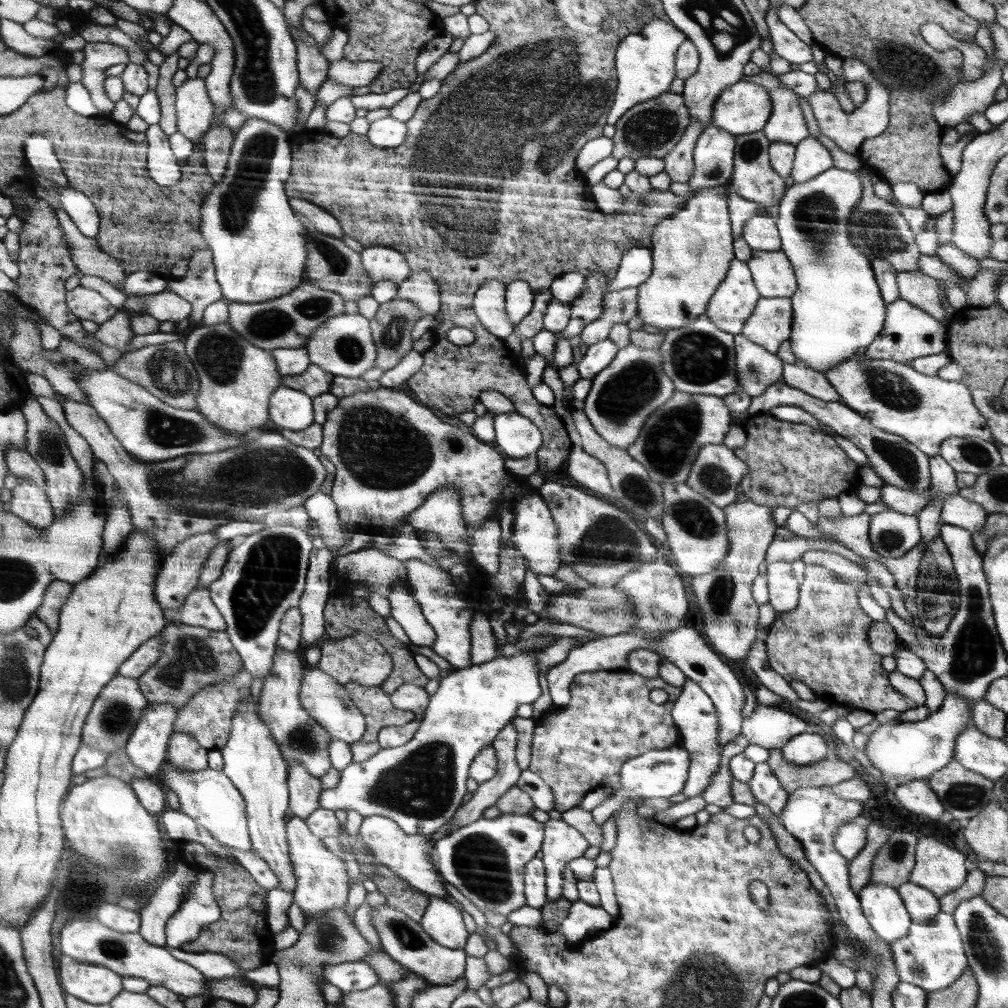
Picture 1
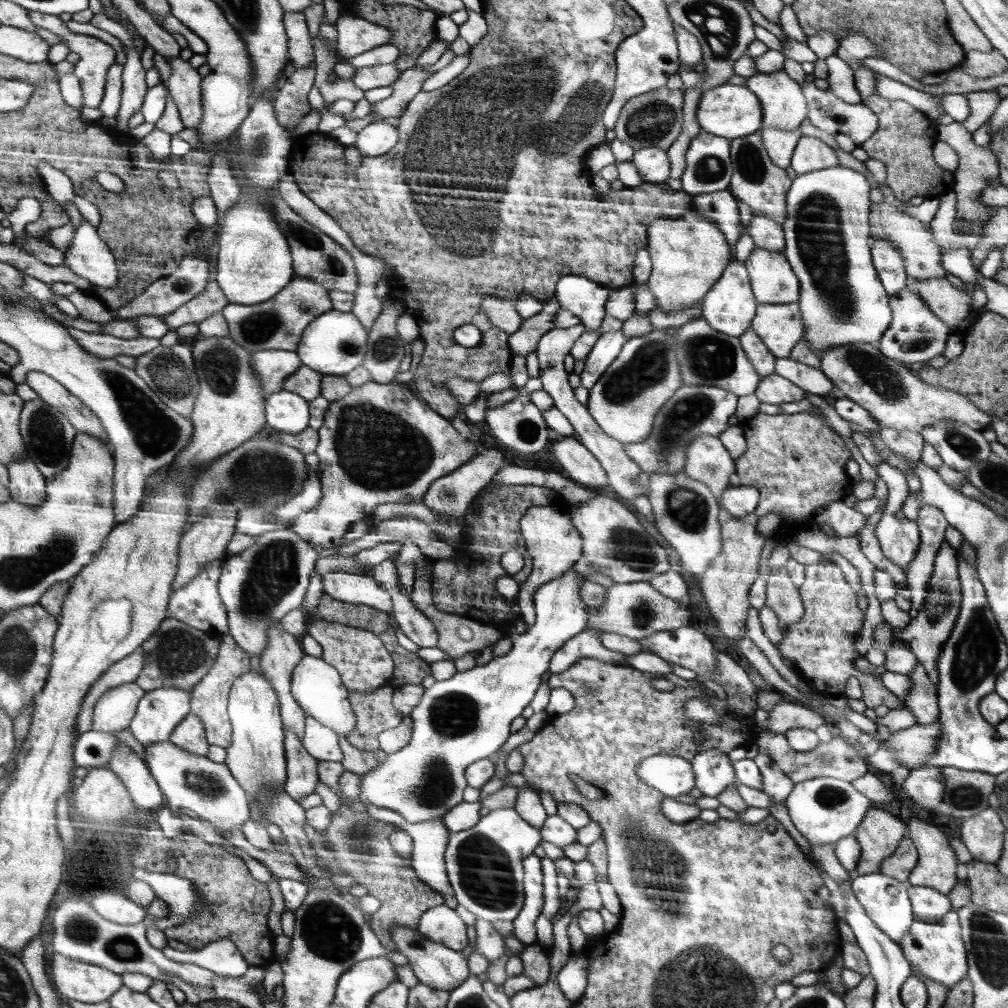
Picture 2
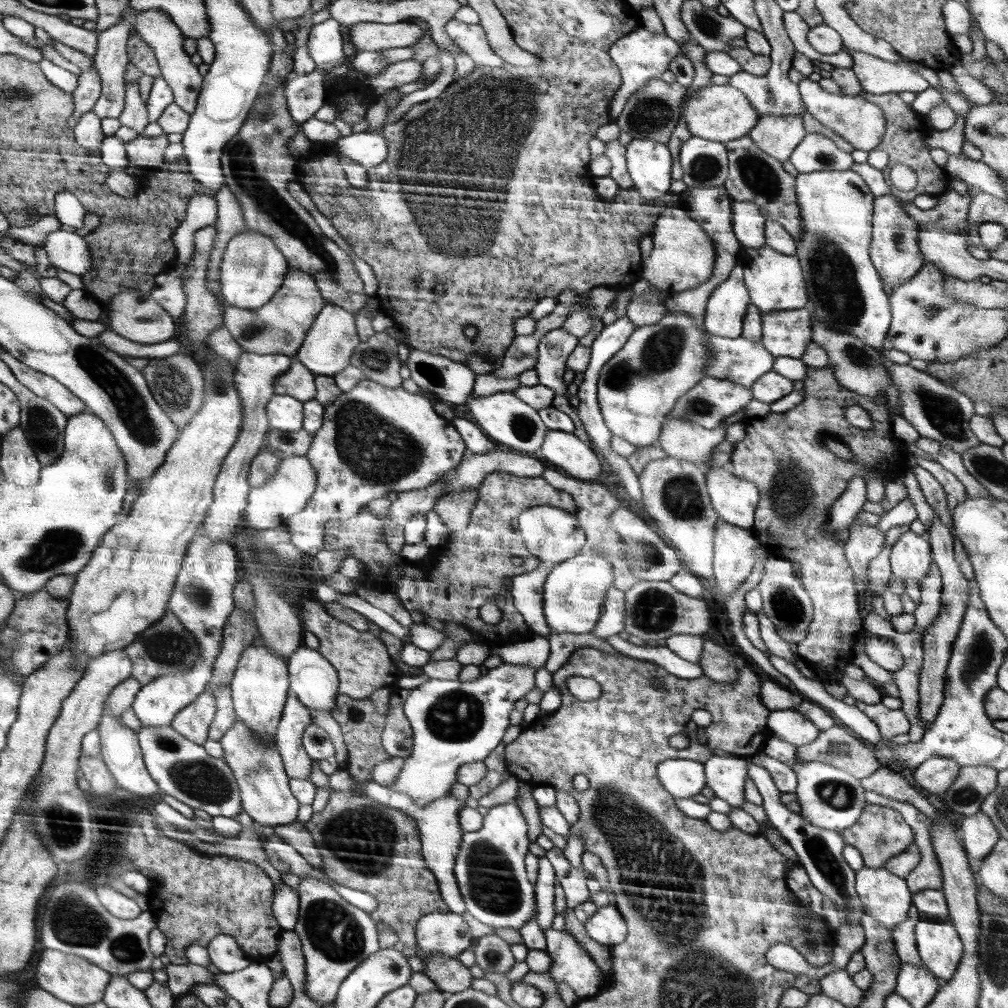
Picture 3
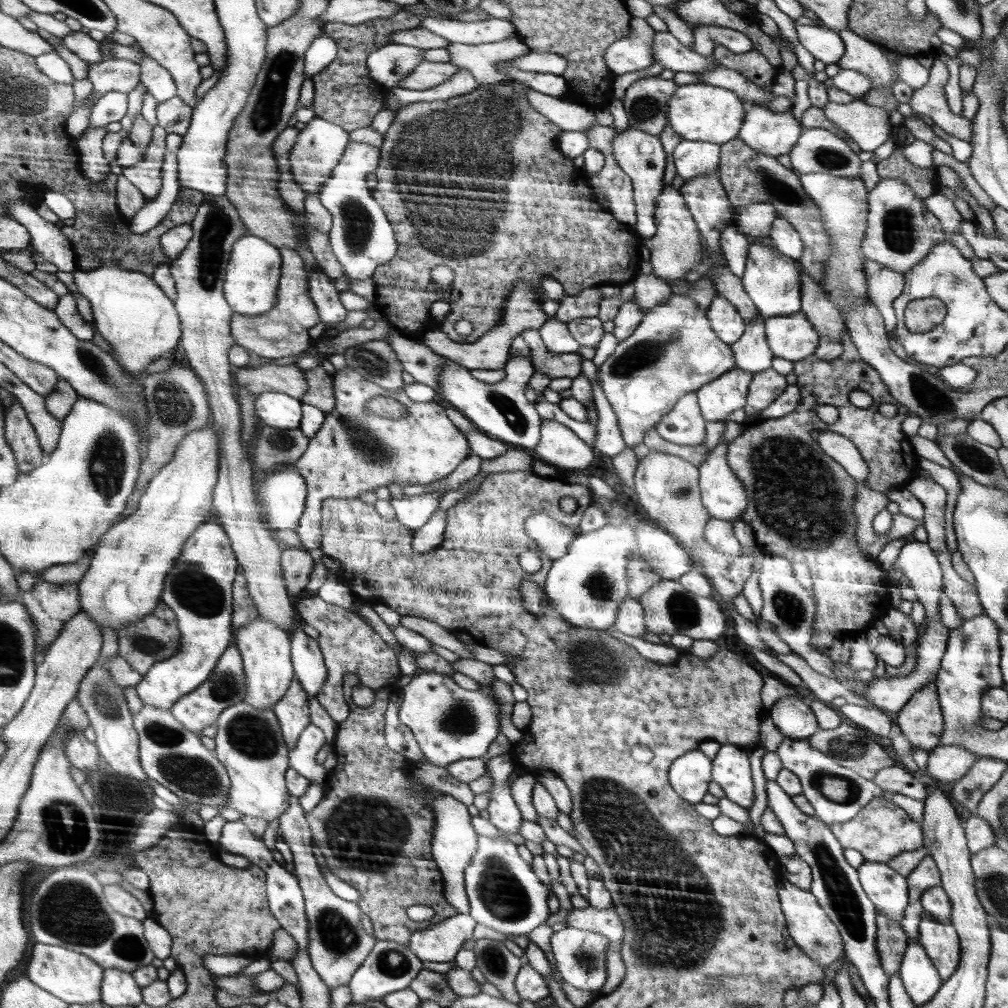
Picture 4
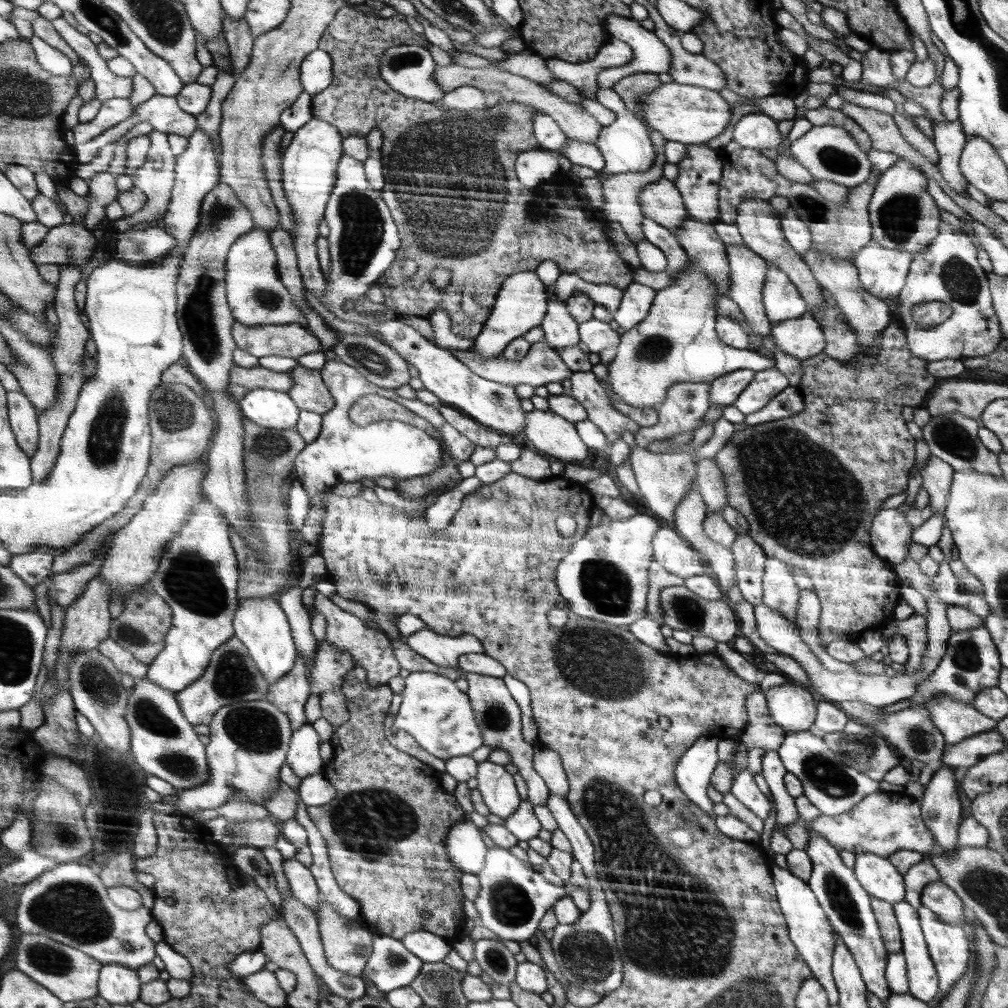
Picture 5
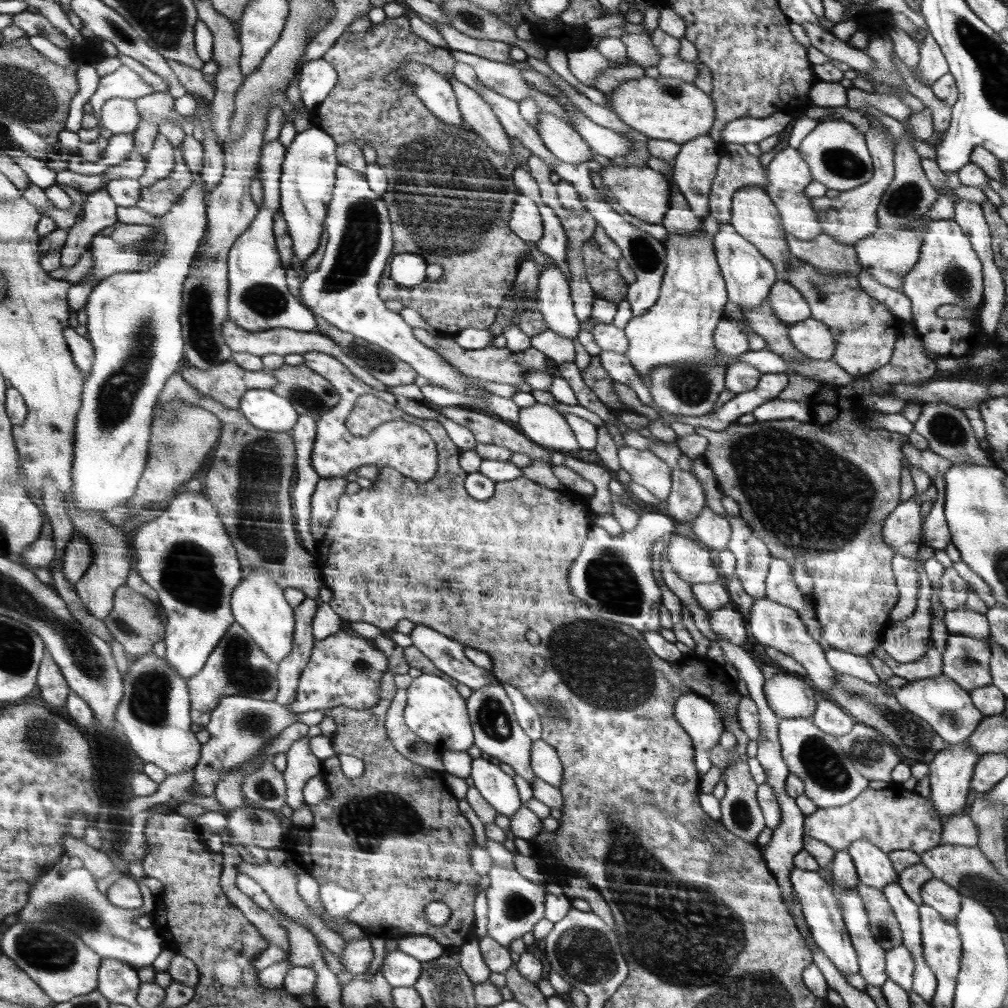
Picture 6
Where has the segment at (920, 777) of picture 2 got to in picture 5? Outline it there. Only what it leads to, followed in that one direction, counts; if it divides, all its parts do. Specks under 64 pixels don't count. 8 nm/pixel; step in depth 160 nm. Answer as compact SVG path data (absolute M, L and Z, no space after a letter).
M992 729L950 745L940 757L940 766L966 771L978 760L1004 750L1006 750L1004 737L1000 735L998 729Z

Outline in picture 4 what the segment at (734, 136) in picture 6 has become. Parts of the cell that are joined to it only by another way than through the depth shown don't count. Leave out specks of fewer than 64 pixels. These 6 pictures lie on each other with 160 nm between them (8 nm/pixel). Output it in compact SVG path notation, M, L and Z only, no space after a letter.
M756 104L747 108L739 137L758 152L777 157L794 150L803 129L791 108L786 112L774 112Z

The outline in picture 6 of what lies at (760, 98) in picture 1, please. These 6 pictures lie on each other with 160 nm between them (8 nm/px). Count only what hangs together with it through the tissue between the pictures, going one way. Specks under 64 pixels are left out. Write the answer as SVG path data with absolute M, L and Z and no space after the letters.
M676 77L644 78L622 82L607 95L607 107L634 130L649 138L687 143L688 140L710 134L715 122L715 103L710 94L700 91L694 83Z

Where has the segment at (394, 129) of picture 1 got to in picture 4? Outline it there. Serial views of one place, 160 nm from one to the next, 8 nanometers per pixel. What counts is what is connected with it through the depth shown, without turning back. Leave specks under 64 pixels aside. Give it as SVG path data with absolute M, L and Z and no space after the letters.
M349 142L338 164L334 167L332 176L325 182L325 186L320 189L318 194L322 206L332 214L333 224L327 235L329 236L329 243L334 256L336 256L337 261L343 266L344 275L348 279L358 281L372 279L377 268L387 262L391 262L397 251L398 243L395 229L391 221L388 220L384 208L375 199L367 184L367 175L378 168L380 155L380 148L376 148L371 144L366 144L365 142Z

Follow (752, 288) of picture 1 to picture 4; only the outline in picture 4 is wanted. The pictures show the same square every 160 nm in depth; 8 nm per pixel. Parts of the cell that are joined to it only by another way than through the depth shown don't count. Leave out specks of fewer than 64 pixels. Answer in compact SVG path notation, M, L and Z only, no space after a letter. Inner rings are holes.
M734 224L728 225L721 232L720 248L727 262L727 267L731 268L734 276L742 279L747 263L750 241L747 236L740 232ZM716 294L707 310L711 327L725 344L732 345L740 340L746 331L744 319L740 317L739 310L722 297Z

